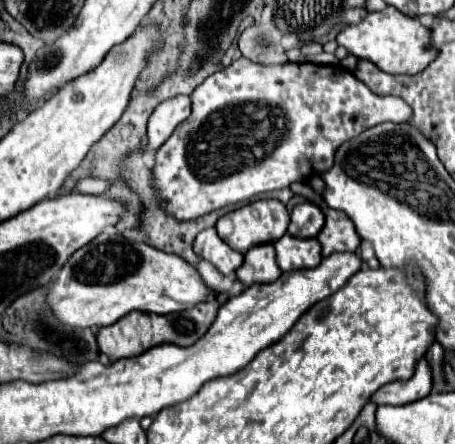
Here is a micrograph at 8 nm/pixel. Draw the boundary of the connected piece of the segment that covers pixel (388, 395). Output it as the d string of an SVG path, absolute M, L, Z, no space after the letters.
M425 358L417 364L413 378L403 380L403 382L389 382L381 390L377 390L369 400L375 402L377 406L389 404L389 406L401 406L401 404L411 404L421 398L425 398L433 388L431 382L431 370L429 364L425 364Z

